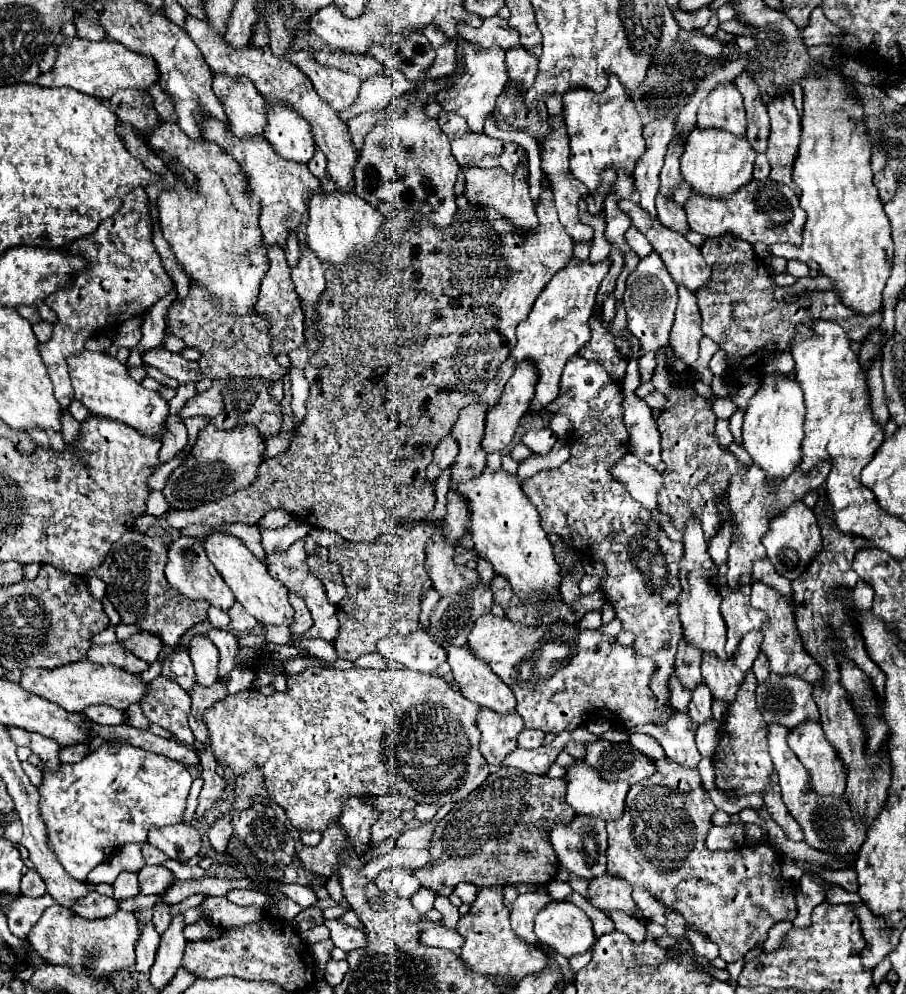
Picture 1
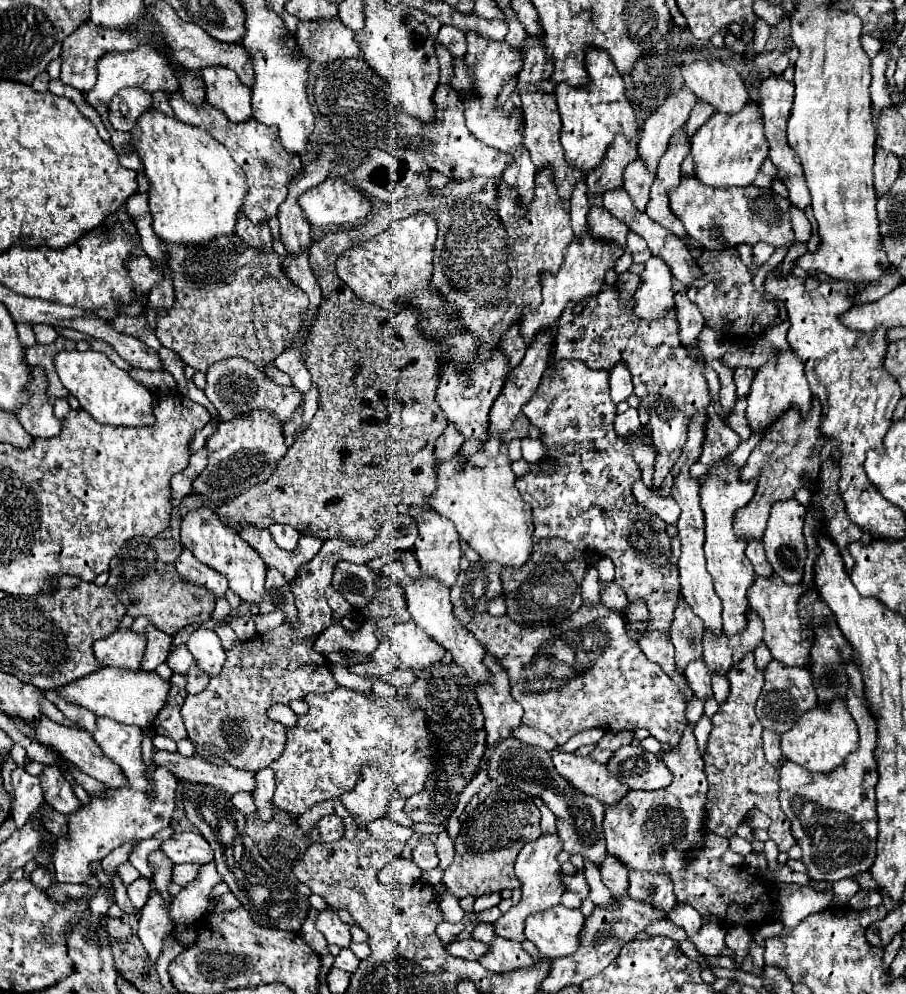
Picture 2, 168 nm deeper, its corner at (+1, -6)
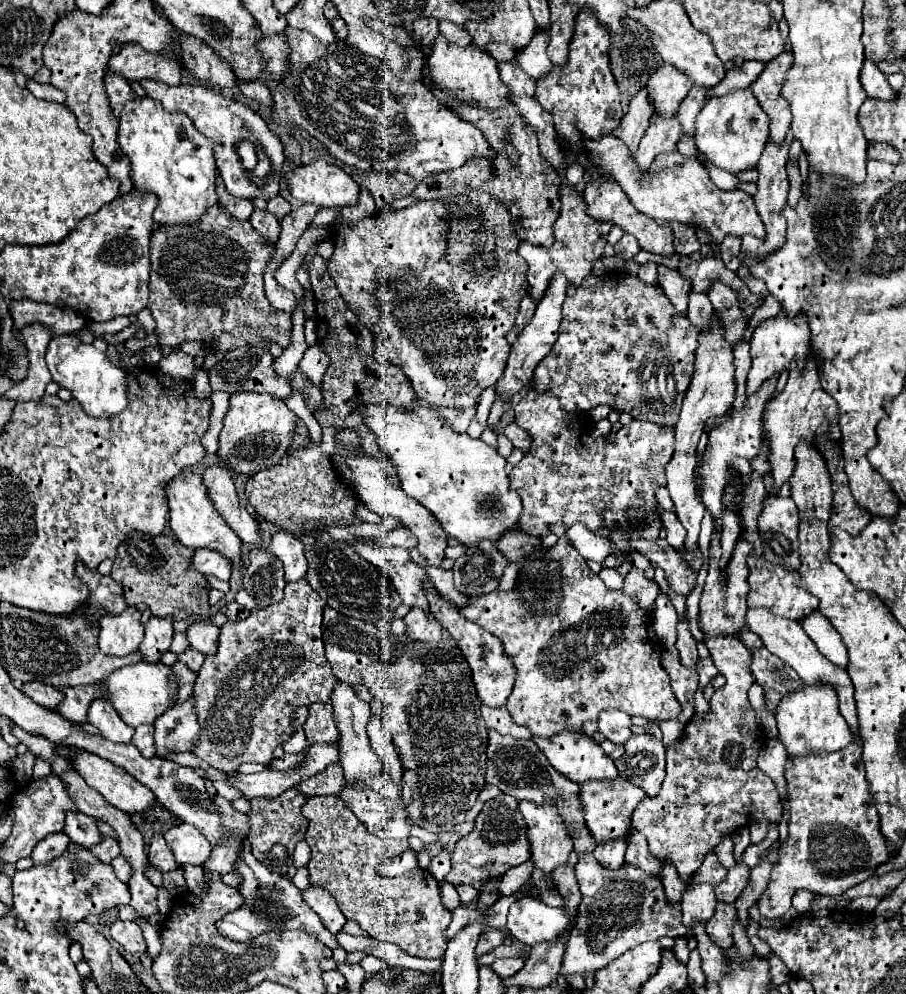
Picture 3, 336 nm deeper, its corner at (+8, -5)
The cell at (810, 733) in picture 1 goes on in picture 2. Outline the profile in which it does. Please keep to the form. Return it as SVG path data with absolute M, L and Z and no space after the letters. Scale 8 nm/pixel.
M833 703L831 707L827 707L827 711L819 711L819 707L815 707L801 715L799 721L781 735L781 751L785 759L805 767L807 771L831 773L833 769L843 765L849 753L857 749L857 739L857 723L847 711L847 705Z

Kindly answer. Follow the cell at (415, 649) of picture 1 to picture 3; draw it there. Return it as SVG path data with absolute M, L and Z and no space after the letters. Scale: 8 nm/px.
M412 608L404 618L408 630L406 634L420 640L420 642L440 642L442 638L442 624L436 620L434 614L426 614L420 608Z

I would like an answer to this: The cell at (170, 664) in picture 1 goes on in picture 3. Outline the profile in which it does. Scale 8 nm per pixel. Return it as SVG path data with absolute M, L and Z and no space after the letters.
M176 632L176 634L174 634L174 640L172 640L172 646L170 646L170 652L180 654L180 652L184 652L188 646L190 646L190 644L188 644L186 634L184 634L184 632Z

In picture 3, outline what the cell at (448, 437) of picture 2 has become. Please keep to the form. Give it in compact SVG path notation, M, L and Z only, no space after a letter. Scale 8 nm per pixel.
M476 406L472 408L438 408L438 412L442 414L442 418L456 430L456 432L466 432L470 420L476 416Z

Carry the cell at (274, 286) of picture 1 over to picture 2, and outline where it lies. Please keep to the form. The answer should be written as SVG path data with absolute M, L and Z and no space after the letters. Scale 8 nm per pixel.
M241 215L239 223L237 223L237 235L253 249L273 251L273 235L269 231L269 225L255 227L245 215Z

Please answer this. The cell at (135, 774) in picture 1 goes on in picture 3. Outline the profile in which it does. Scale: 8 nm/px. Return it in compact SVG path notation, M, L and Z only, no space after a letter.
M104 688L96 696L96 700L92 702L90 712L88 712L88 720L90 720L90 724L94 724L94 726L100 728L102 738L106 738L106 740L112 740L112 742L130 742L132 736L134 736L134 728L128 726L118 716L118 712L114 710L112 702L108 700L108 694L106 694Z

